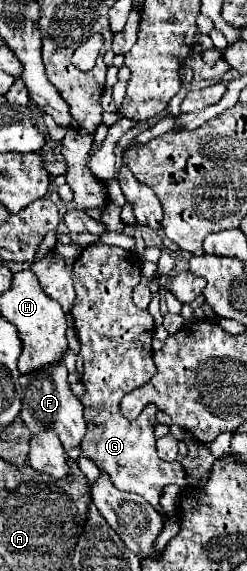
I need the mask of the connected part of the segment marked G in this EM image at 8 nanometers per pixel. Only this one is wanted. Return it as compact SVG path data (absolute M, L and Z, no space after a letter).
M95 243L85 247L73 263L73 283L77 297L71 315L81 341L81 383L85 387L81 403L85 407L83 415L89 425L81 443L81 455L105 471L117 489L141 495L149 505L163 513L159 505L163 487L169 483L185 483L185 469L157 457L151 423L157 413L155 407L145 407L133 421L125 419L119 411L119 403L125 393L143 387L151 377L157 375L151 349L155 333L153 317L149 311L137 309L131 299L131 291L135 285L139 285L139 281L141 261L137 253L125 251L121 247Z

